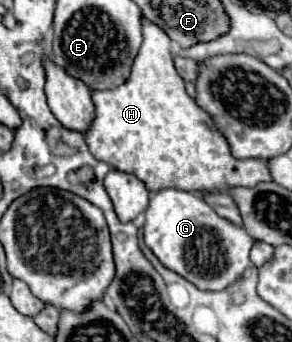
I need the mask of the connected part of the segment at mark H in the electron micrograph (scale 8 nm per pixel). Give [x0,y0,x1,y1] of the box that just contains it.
[84,16,270,192]

